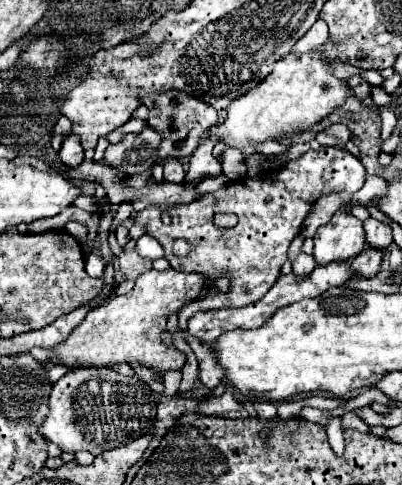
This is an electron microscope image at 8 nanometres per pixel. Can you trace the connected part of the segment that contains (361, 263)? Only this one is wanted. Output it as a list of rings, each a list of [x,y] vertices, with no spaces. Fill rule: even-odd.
[[[366,249],[350,261],[351,268],[355,272],[354,277],[376,275],[380,269],[380,263],[382,263],[382,251],[376,251],[376,249]]]

